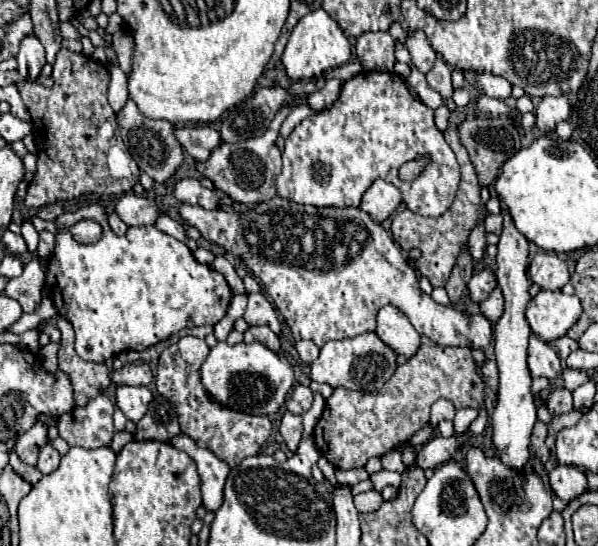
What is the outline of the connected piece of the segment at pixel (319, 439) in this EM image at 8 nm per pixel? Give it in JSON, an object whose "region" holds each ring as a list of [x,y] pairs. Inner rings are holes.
{"region":[[[421,336],[421,346],[411,356],[403,366],[395,370],[395,376],[379,390],[373,394],[363,394],[355,392],[349,388],[335,388],[333,394],[325,402],[323,416],[319,418],[313,438],[317,450],[335,466],[341,470],[353,470],[359,466],[365,466],[369,458],[373,456],[383,456],[387,452],[397,450],[401,444],[409,442],[411,436],[421,430],[423,426],[429,424],[429,412],[433,402],[439,398],[447,398],[453,402],[457,410],[461,408],[481,408],[483,398],[485,398],[485,382],[477,370],[477,364],[471,356],[471,348],[461,348],[461,346],[441,346],[433,342],[427,336]]]}

